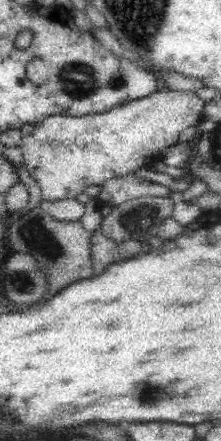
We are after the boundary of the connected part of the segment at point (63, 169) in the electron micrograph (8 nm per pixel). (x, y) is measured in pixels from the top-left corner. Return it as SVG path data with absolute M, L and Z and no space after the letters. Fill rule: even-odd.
M157 91L151 95L122 103L105 113L87 114L81 117L53 115L34 127L30 136L22 140L24 165L35 179L42 193L42 201L75 200L91 185L103 185L108 179L133 174L140 167L151 167L162 159L167 147L179 144L179 135L187 127L197 126L202 119L204 102L196 93L181 91Z

